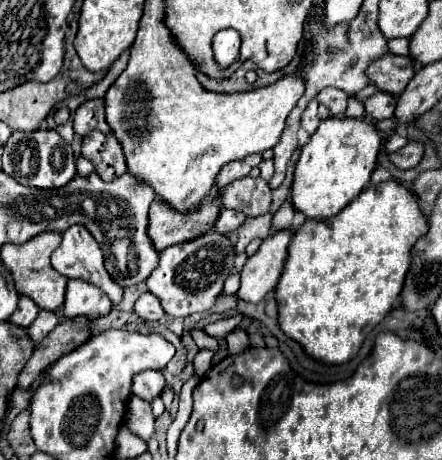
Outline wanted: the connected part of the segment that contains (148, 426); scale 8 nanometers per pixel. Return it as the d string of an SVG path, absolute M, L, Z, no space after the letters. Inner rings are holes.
M132 396L128 402L128 414L126 414L126 426L132 434L142 438L144 442L150 440L154 434L154 416L150 402L144 402L138 396Z

